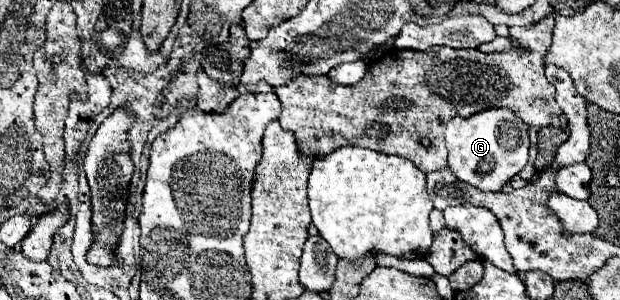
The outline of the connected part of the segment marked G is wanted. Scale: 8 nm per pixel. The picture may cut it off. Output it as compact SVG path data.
M508 108L482 110L470 118L452 118L446 126L448 168L452 174L482 192L500 192L528 162L528 126Z

